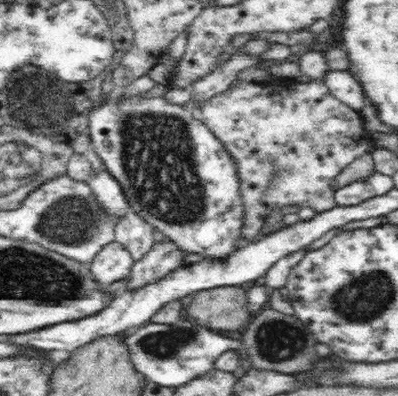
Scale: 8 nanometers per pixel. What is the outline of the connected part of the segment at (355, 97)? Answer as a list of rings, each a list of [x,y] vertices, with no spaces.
[[[330,71],[323,80],[324,85],[344,104],[361,111],[371,104],[364,92],[362,83],[349,71]]]

